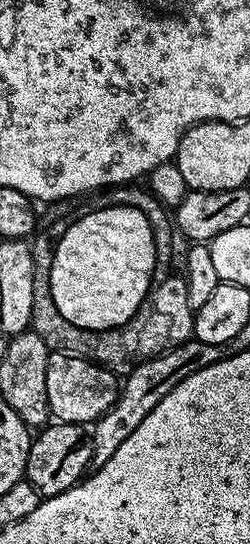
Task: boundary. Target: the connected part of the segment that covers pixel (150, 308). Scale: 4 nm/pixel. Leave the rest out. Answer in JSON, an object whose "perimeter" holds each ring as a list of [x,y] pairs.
{"perimeter":[[[74,212],[57,218],[52,225],[47,225],[44,229],[42,226],[30,242],[31,254],[33,255],[33,315],[31,316],[30,332],[41,335],[41,339],[47,345],[48,350],[57,353],[71,353],[74,357],[86,357],[87,360],[94,361],[95,364],[103,366],[110,373],[116,375],[132,373],[137,366],[145,363],[151,357],[159,357],[167,350],[176,349],[178,345],[184,345],[187,341],[192,340],[195,331],[195,314],[189,303],[186,280],[182,276],[167,277],[160,285],[159,282],[152,284],[150,293],[133,315],[133,319],[129,319],[129,323],[125,323],[116,329],[73,327],[73,323],[69,323],[69,319],[65,319],[65,315],[61,315],[61,311],[57,311],[57,307],[51,298],[51,268],[53,267],[55,242],[61,235],[65,235],[65,231],[74,223],[75,219],[76,214]]]}

